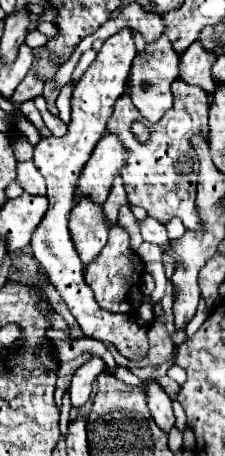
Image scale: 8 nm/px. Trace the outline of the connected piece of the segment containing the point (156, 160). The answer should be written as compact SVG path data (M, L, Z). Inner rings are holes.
M181 80L171 84L173 90L173 106L157 124L147 122L139 110L135 110L131 98L123 94L111 118L107 120L107 132L117 134L127 150L127 162L121 170L127 200L133 206L141 206L147 210L147 216L169 222L171 218L181 218L187 230L199 228L199 214L195 210L195 188L197 188L197 174L199 174L199 160L191 146L191 138L197 132L207 134L207 94L199 86L189 86ZM141 120L151 128L151 138L147 144L139 144L131 134L131 122Z

